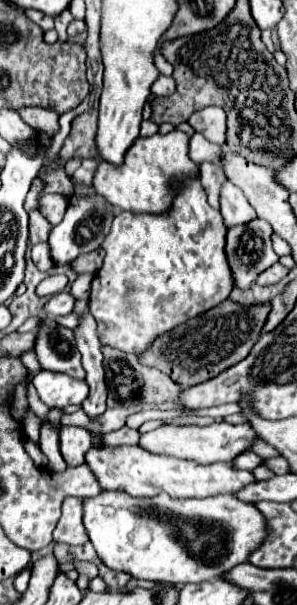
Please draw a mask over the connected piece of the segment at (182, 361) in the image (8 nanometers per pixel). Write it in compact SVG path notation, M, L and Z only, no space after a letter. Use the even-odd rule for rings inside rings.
M228 298L214 310L208 310L188 320L186 324L174 328L172 332L160 336L148 352L140 354L138 360L146 366L154 366L160 372L168 374L182 388L196 386L200 382L214 378L218 372L234 366L238 360L244 360L250 354L252 346L258 342L268 314L270 302L246 308L238 306L238 302Z

